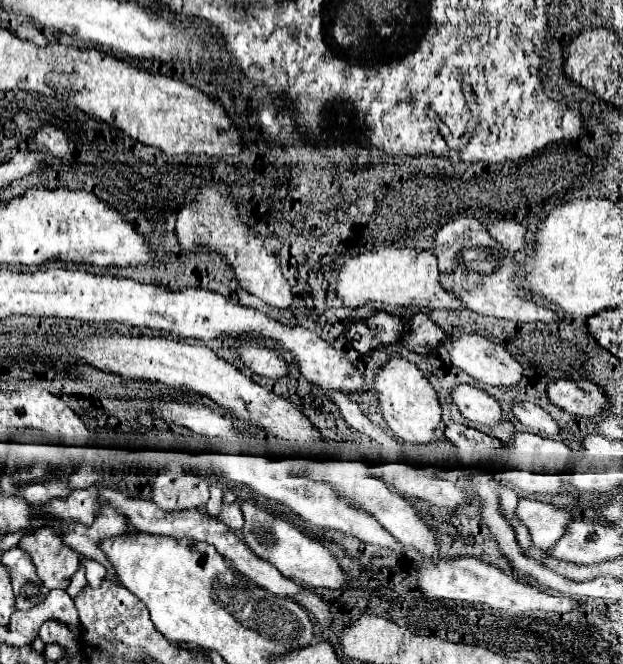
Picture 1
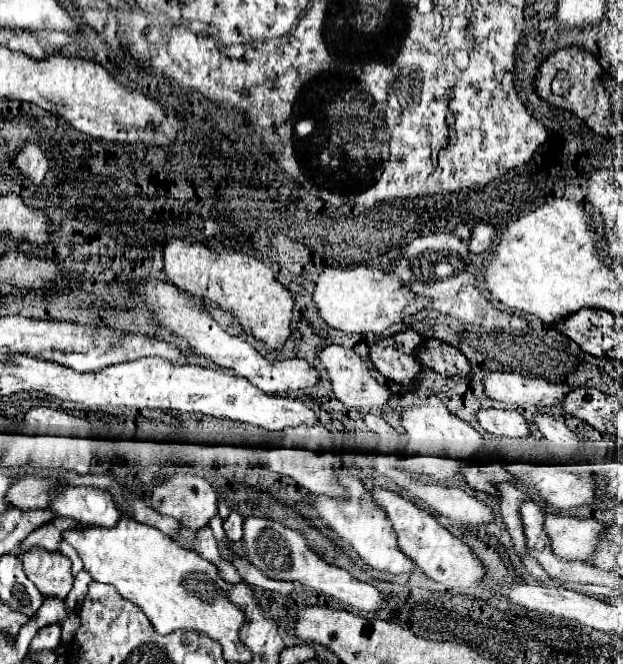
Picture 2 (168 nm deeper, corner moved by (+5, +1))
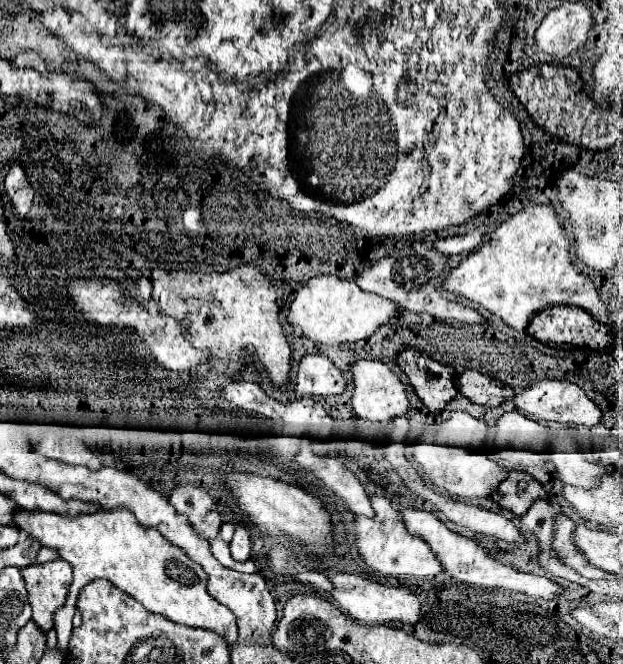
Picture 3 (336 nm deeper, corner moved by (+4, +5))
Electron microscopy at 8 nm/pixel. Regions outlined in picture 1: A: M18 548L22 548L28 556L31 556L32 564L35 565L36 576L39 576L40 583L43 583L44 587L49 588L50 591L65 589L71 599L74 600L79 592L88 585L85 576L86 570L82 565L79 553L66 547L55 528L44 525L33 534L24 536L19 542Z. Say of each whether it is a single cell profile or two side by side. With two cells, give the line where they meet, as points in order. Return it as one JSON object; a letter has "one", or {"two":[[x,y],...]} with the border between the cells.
{"A":{"two":[[81,561],[70,577],[65,589]]}}

